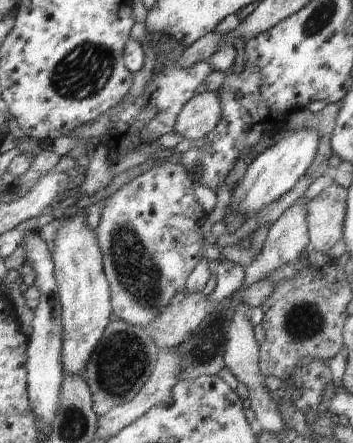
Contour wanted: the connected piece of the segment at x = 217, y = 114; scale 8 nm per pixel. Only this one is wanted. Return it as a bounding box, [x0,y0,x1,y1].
[174,92,221,140]

